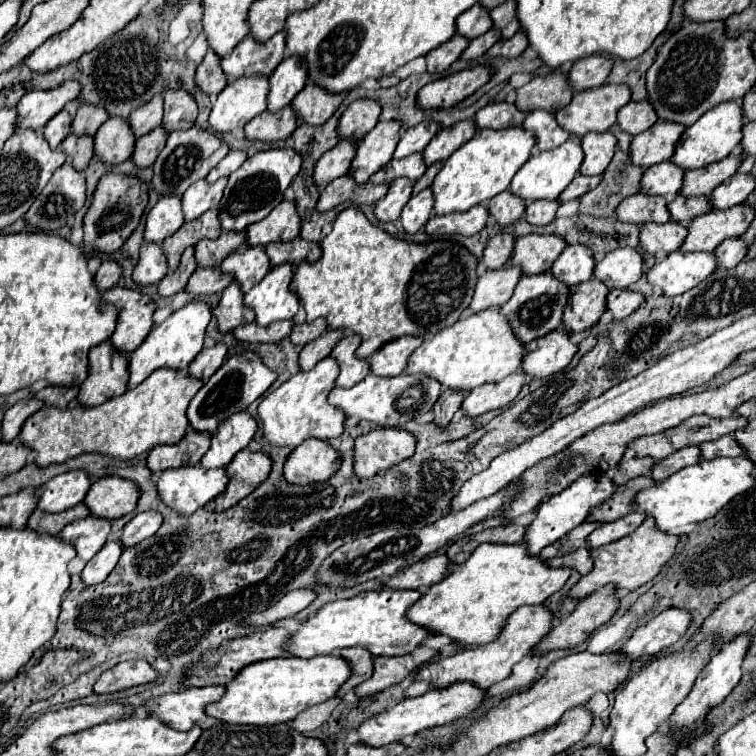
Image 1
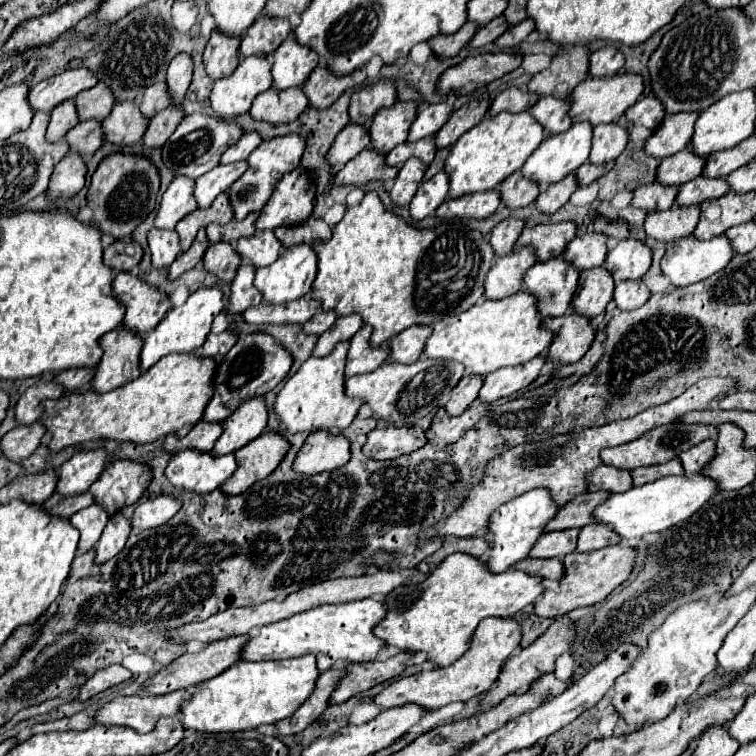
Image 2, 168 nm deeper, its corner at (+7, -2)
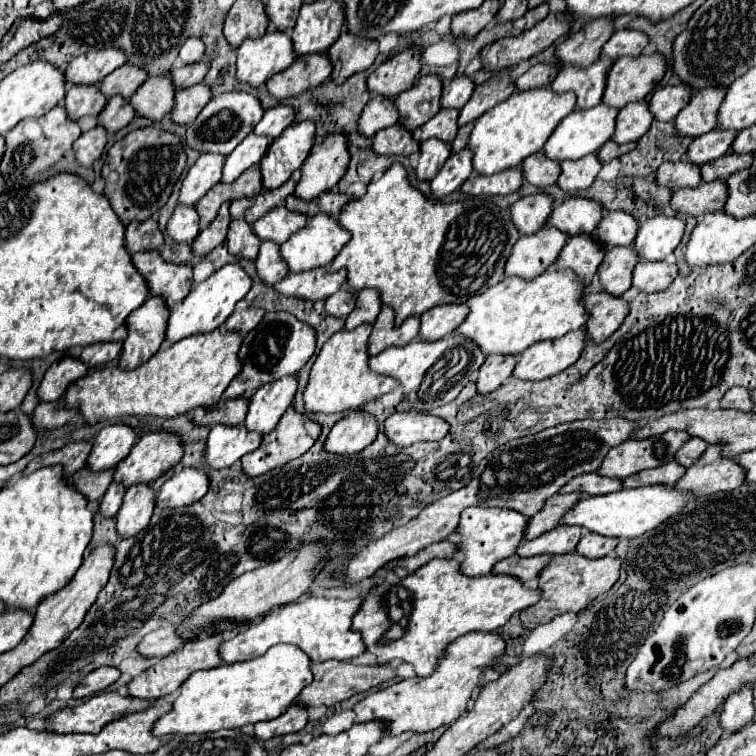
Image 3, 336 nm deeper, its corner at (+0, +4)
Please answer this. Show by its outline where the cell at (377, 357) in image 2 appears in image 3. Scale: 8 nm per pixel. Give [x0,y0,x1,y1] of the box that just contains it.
[368,307,420,355]

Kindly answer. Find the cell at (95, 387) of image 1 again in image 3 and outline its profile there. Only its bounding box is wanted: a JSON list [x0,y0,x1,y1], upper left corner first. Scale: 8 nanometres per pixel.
[118,297,170,369]

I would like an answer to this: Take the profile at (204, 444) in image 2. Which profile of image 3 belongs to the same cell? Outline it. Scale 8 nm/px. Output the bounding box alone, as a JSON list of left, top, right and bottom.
[194,399,248,427]

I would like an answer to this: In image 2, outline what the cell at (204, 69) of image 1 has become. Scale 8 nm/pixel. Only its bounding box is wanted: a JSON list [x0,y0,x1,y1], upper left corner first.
[203,29,241,79]

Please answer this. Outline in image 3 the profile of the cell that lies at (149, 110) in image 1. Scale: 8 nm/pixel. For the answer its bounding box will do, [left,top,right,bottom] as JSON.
[170,57,208,91]

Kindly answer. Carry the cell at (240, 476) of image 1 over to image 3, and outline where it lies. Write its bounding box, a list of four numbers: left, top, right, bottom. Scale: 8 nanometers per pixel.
[242,407,320,477]

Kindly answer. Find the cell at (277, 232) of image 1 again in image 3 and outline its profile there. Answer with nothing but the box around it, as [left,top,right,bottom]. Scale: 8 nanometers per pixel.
[294,133,350,201]

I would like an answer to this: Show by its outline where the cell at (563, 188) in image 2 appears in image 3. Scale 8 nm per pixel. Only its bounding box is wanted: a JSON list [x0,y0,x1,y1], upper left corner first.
[558,153,602,193]

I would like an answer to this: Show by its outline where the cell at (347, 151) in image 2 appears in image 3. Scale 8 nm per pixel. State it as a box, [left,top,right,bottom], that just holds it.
[358,97,398,137]

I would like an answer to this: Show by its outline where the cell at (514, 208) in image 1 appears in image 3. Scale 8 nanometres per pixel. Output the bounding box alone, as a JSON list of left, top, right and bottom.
[520,151,560,187]

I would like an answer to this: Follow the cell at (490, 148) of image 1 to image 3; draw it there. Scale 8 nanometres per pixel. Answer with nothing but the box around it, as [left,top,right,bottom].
[468,89,576,175]

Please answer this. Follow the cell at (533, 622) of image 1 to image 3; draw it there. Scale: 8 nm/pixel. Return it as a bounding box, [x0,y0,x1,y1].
[354,631,506,735]

